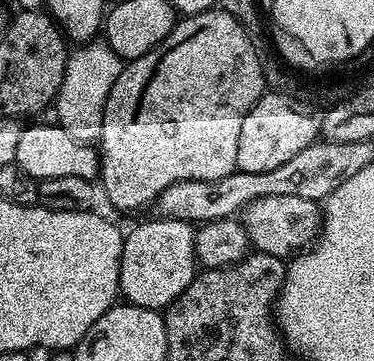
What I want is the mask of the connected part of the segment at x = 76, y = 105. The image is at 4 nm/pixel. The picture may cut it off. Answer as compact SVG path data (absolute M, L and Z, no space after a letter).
M87 42L70 53L67 57L65 74L55 95L53 109L59 117L57 123L69 134L69 138L77 138L82 144L98 141L103 125L105 102L109 98L109 90L113 90L113 82L121 74L124 61L105 42Z

